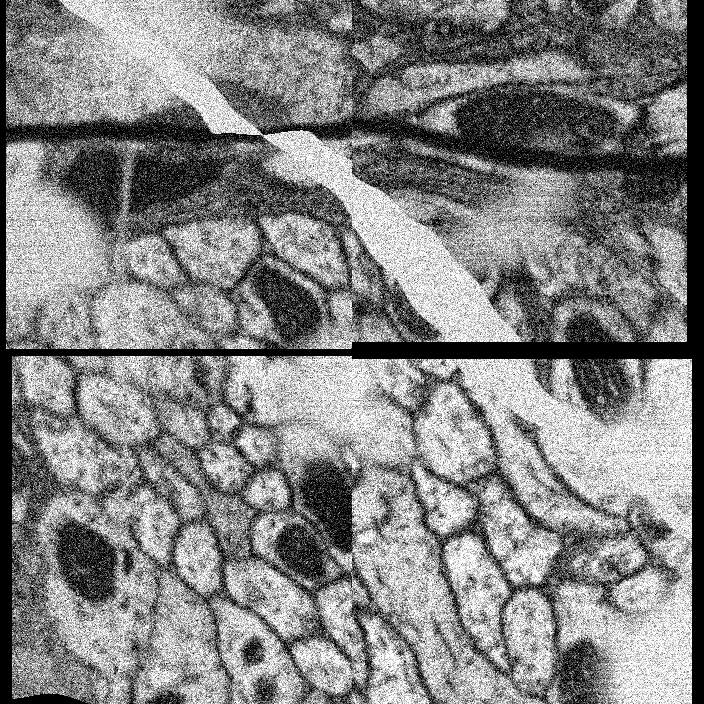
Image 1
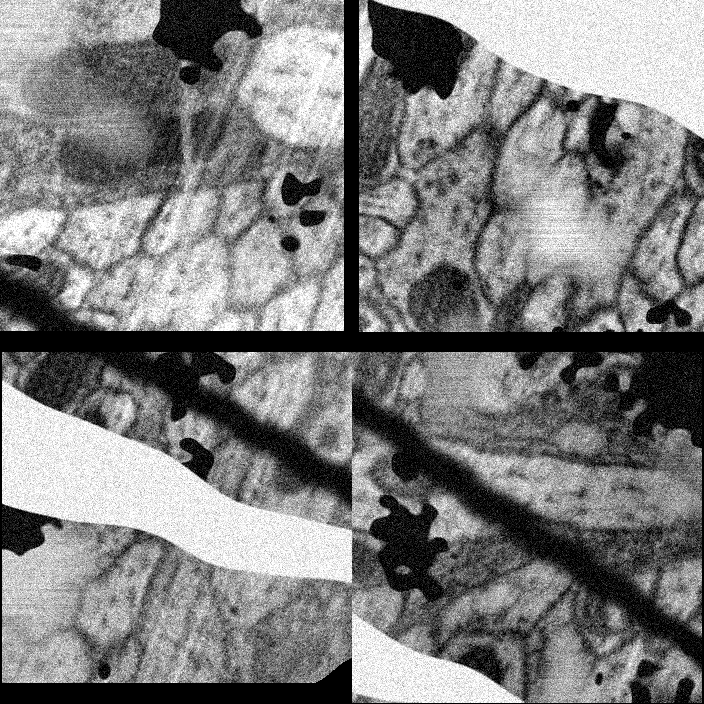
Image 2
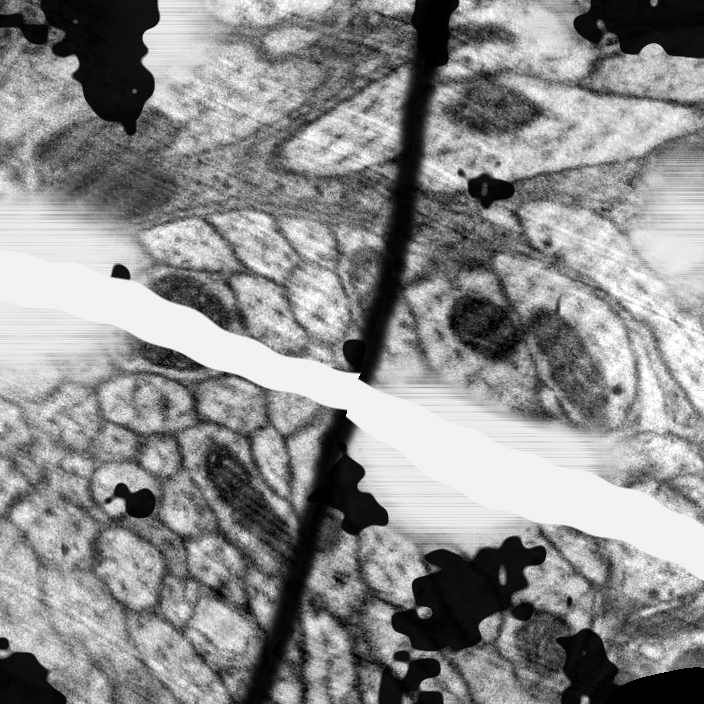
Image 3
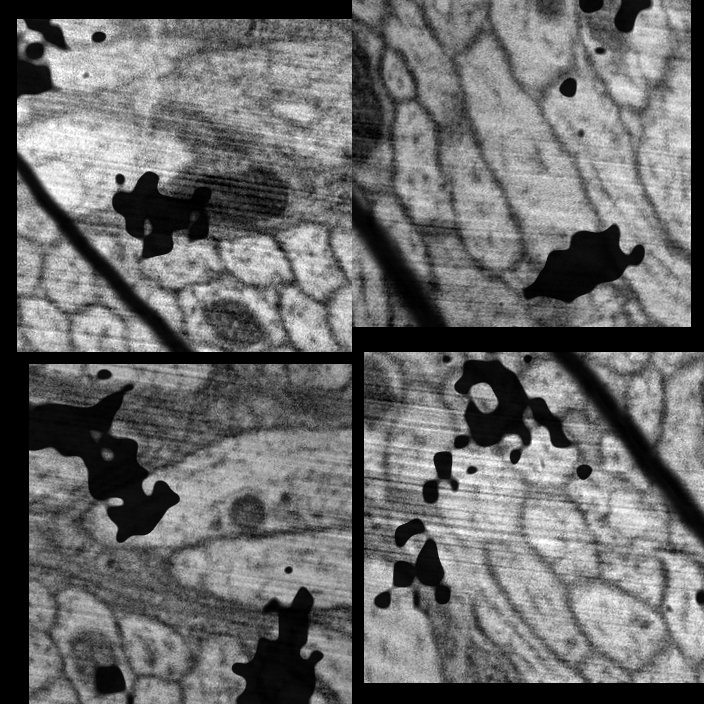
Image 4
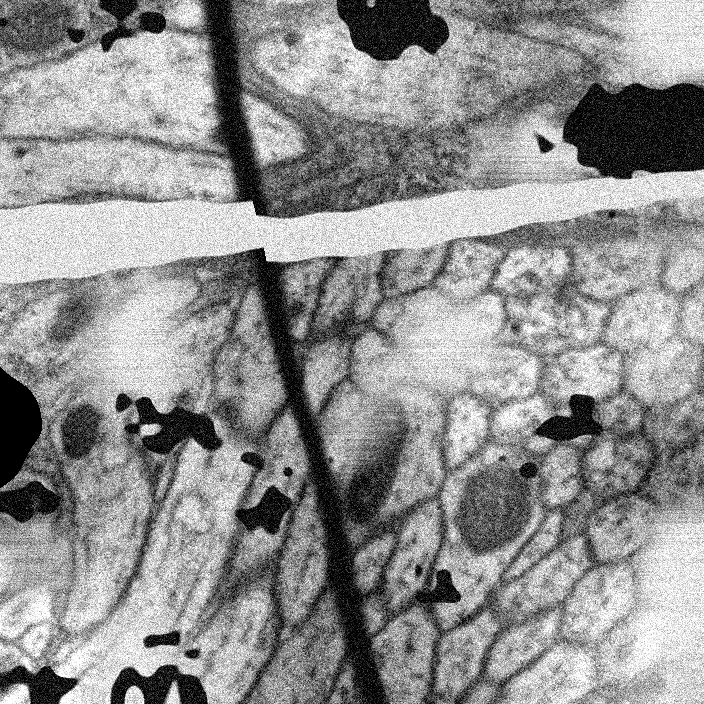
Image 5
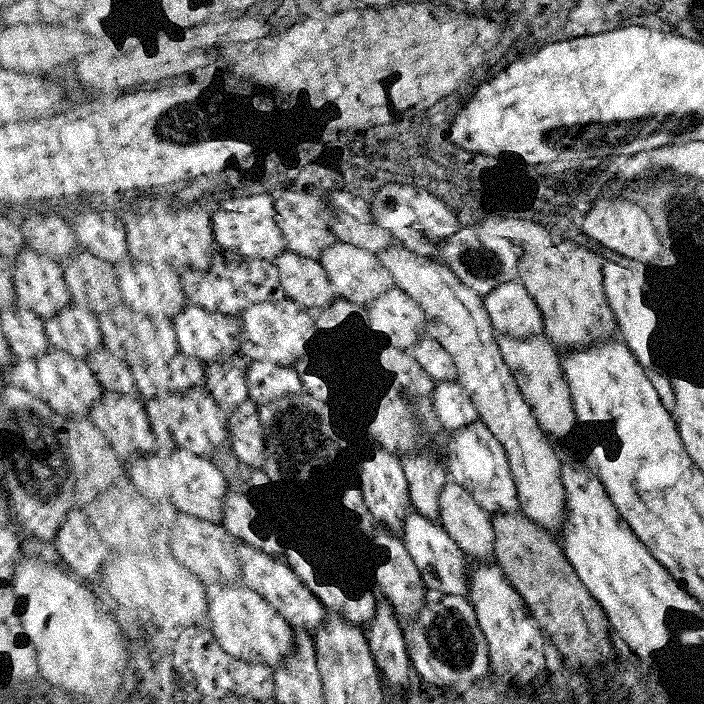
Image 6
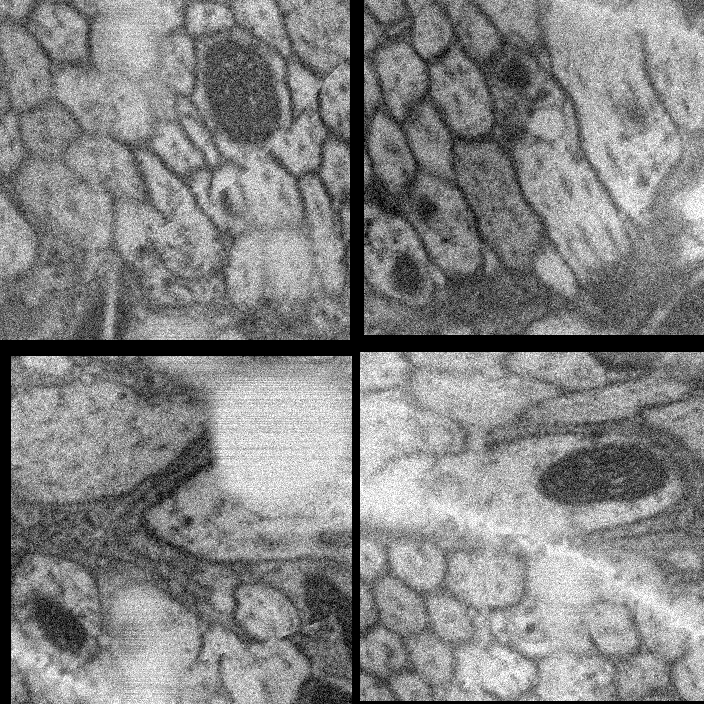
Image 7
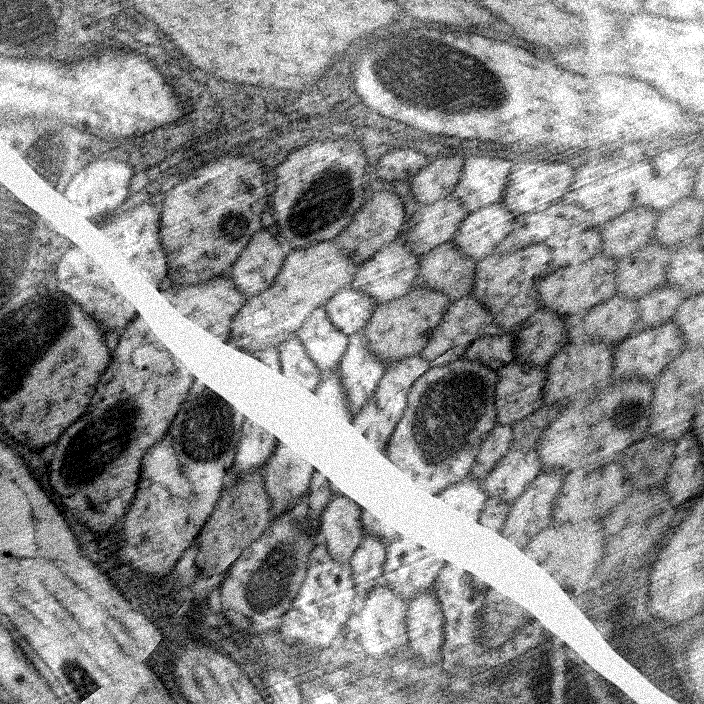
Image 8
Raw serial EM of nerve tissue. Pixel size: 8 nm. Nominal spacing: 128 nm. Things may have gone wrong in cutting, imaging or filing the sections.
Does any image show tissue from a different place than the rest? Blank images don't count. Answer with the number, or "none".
none

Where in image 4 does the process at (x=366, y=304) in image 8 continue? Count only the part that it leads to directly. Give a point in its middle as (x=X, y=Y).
(x=440, y=90)

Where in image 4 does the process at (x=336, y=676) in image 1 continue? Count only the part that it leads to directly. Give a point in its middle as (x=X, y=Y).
(x=642, y=576)

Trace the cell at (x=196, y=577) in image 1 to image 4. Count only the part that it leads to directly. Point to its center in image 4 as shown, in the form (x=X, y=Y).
(x=539, y=448)

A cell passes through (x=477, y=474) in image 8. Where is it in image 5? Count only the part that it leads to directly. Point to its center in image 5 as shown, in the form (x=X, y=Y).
(x=547, y=535)

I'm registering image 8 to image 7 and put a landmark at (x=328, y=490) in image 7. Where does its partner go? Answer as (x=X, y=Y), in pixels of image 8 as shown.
(x=40, y=73)

